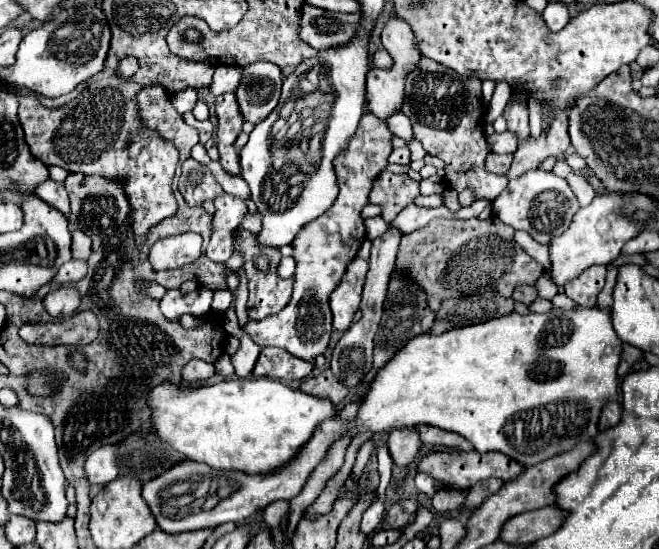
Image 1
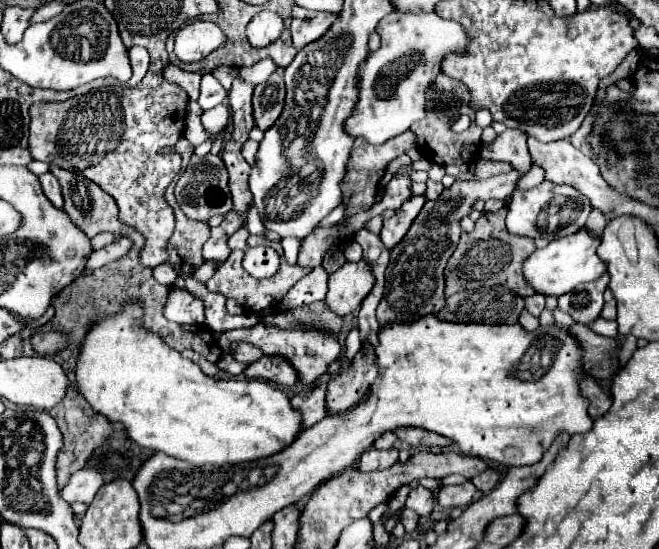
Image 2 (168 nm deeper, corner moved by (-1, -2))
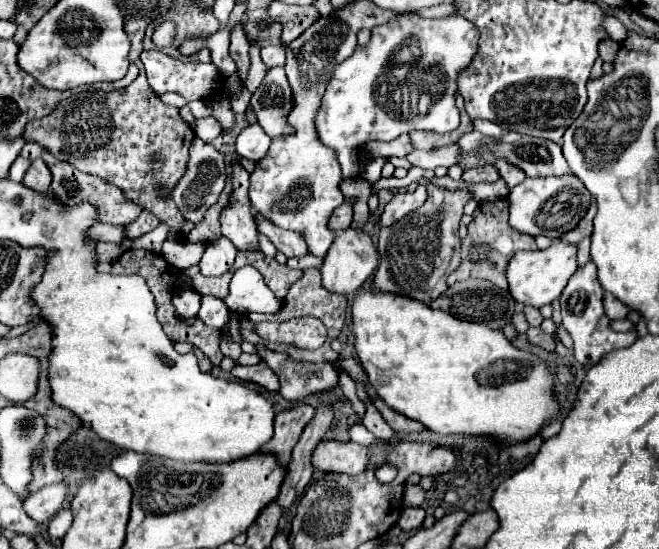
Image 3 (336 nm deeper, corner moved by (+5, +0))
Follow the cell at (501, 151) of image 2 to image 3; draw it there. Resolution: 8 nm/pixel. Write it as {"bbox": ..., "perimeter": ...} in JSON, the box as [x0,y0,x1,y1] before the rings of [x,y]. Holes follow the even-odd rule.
{"bbox":[496,160,526,188],"perimeter":[[[498,160],[496,168],[498,168],[500,178],[506,182],[508,188],[514,188],[516,184],[520,184],[520,182],[526,178],[526,174],[524,174],[520,168],[516,168],[516,166],[512,166],[512,164],[504,162],[504,160]]]}

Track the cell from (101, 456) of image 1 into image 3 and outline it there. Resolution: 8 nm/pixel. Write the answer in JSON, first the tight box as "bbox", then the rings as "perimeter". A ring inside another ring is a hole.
{"bbox":[22,484,68,526],"perimeter":[[[52,484],[52,486],[46,486],[34,494],[30,494],[22,506],[24,506],[24,512],[34,520],[38,522],[40,526],[46,526],[50,522],[50,518],[60,510],[60,506],[68,500],[68,490],[64,484]]]}

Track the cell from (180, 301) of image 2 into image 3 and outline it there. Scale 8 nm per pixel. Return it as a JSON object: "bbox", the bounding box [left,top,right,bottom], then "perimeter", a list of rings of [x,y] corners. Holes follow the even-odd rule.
{"bbox":[172,290,200,319],"perimeter":[[[178,290],[172,298],[176,312],[184,319],[195,318],[200,308],[200,294],[196,290]]]}

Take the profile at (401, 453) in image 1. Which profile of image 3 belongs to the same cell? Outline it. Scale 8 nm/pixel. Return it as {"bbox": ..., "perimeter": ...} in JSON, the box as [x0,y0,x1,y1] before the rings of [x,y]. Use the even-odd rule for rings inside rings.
{"bbox":[312,440,368,474],"perimeter":[[[322,440],[312,452],[312,466],[322,472],[360,474],[368,464],[368,448],[354,442]]]}

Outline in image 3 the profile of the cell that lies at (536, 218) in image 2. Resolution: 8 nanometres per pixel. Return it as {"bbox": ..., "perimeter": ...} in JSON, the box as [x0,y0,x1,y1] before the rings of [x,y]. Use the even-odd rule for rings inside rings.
{"bbox":[510,174,592,240],"perimeter":[[[574,174],[564,176],[546,176],[546,178],[526,178],[522,184],[510,190],[510,226],[522,234],[530,236],[548,236],[552,240],[576,228],[576,224],[584,218],[592,196],[580,184],[580,178]]]}

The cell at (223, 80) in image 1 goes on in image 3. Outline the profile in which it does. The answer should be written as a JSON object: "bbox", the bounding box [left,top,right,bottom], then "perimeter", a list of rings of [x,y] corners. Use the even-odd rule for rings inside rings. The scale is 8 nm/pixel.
{"bbox":[262,46,286,68],"perimeter":[[[266,46],[262,48],[262,60],[268,68],[286,64],[286,46]]]}

